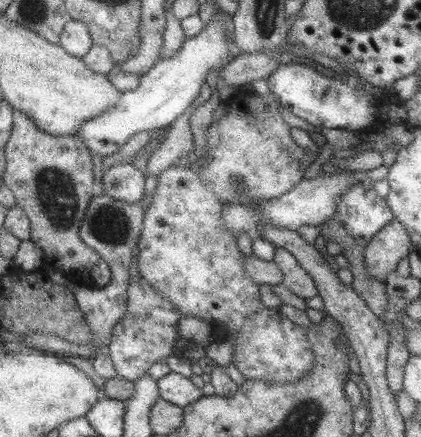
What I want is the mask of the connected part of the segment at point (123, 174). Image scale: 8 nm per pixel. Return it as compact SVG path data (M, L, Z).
M121 162L103 170L96 189L109 197L137 203L143 199L144 175L132 163Z

